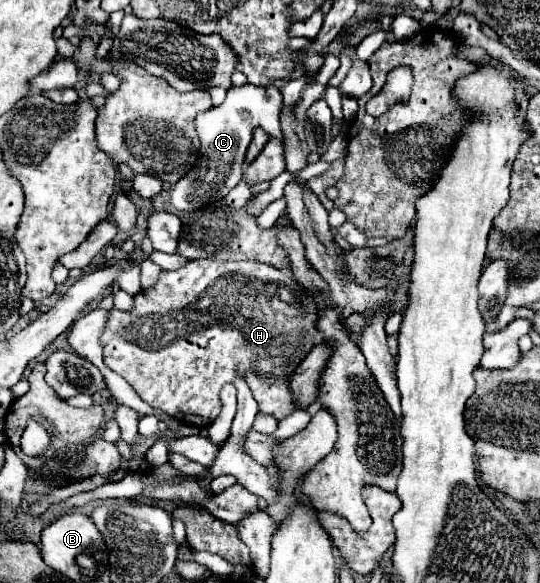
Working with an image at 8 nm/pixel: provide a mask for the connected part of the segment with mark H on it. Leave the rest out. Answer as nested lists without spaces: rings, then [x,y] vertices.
[[[193,260],[193,262],[187,262],[183,268],[179,270],[173,270],[173,272],[161,272],[159,274],[159,280],[147,288],[147,290],[141,290],[135,298],[133,298],[133,308],[131,310],[115,310],[111,308],[109,310],[109,322],[107,322],[107,328],[103,330],[103,336],[101,336],[101,346],[103,346],[103,360],[105,360],[105,366],[117,374],[121,374],[129,384],[131,388],[139,394],[139,398],[143,402],[147,402],[151,408],[155,410],[161,410],[169,416],[173,416],[175,420],[179,420],[181,424],[189,424],[189,426],[197,426],[197,428],[205,428],[209,426],[221,412],[221,400],[219,400],[219,392],[221,392],[221,386],[233,382],[239,374],[243,374],[247,378],[247,384],[255,396],[255,400],[259,402],[259,410],[265,412],[265,414],[271,414],[275,416],[277,420],[291,414],[295,410],[295,404],[293,404],[293,396],[291,396],[291,390],[289,390],[289,378],[291,374],[295,372],[295,368],[299,366],[299,360],[305,358],[305,354],[321,340],[317,328],[315,328],[315,322],[309,320],[307,312],[299,306],[315,306],[313,298],[293,280],[291,274],[287,274],[287,270],[277,270],[277,268],[271,268],[267,264],[259,264],[259,262],[219,262],[219,260]]]

